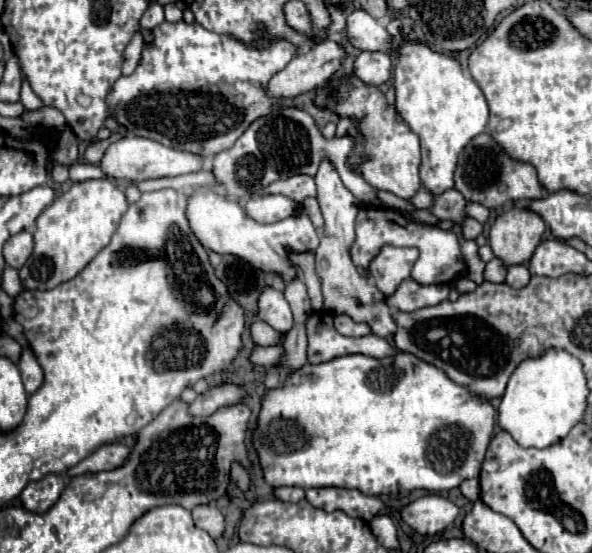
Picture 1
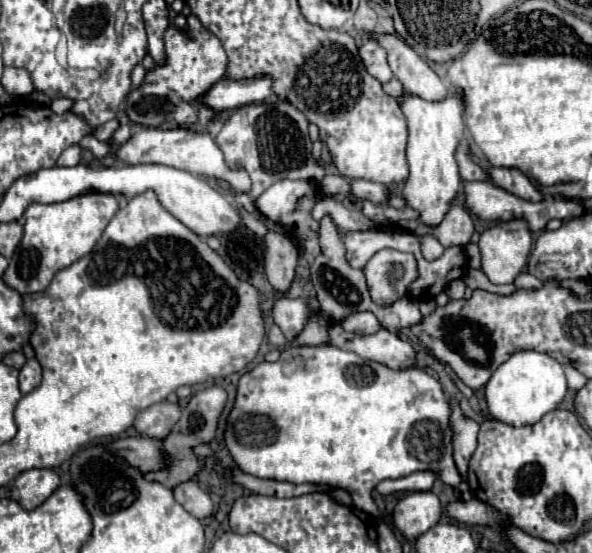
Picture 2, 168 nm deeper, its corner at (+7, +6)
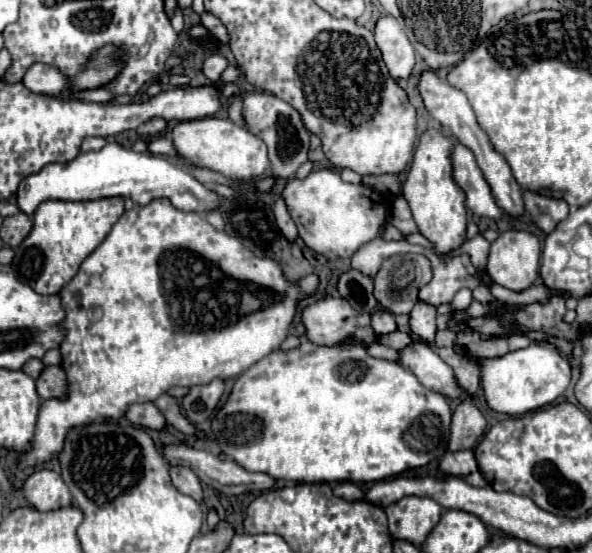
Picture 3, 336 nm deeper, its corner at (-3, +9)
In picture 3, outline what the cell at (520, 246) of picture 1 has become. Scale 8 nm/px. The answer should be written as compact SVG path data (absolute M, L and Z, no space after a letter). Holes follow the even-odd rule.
M507 229L491 243L487 275L507 289L521 291L535 281L539 257L541 243L537 235L521 229Z

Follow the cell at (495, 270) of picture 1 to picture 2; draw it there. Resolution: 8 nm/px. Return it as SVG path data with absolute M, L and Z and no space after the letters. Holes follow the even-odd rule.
M467 270L465 276L463 276L463 282L471 288L471 290L485 290L485 292L491 292L491 294L513 294L513 290L517 290L513 284L503 284L503 286L497 286L497 284L491 284L489 278L481 272L481 270Z

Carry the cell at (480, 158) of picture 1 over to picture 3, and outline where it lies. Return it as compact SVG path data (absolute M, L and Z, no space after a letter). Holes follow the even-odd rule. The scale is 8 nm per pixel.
M523 191L525 211L531 215L531 219L545 231L551 233L559 221L563 221L569 213L569 207L563 199L553 199L539 195L535 191Z

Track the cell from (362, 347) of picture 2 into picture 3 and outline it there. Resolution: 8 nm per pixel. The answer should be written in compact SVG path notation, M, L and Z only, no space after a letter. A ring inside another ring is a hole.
M413 341L411 345L403 347L399 351L399 363L409 369L425 387L431 387L445 397L459 397L463 393L455 383L451 367L447 367L447 363L443 363L441 357L435 355L423 341Z

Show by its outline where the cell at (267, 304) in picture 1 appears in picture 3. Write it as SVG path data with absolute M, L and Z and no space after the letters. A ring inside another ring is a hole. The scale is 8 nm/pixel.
M323 297L301 311L305 335L315 345L375 341L369 315L355 315L343 297Z

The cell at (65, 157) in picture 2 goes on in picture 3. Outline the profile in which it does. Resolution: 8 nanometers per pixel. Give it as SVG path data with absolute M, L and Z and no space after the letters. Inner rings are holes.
M87 137L87 139L83 139L83 143L81 143L81 151L83 151L83 153L87 153L87 151L99 151L105 143L107 143L107 141L105 141L103 137Z

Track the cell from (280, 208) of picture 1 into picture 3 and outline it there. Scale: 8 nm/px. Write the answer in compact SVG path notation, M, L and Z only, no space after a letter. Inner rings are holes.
M317 169L305 179L287 181L281 197L299 229L303 243L331 261L351 257L359 245L367 239L375 239L379 227L387 223L389 213L389 201L385 195L373 191L371 187L343 181L335 169Z

